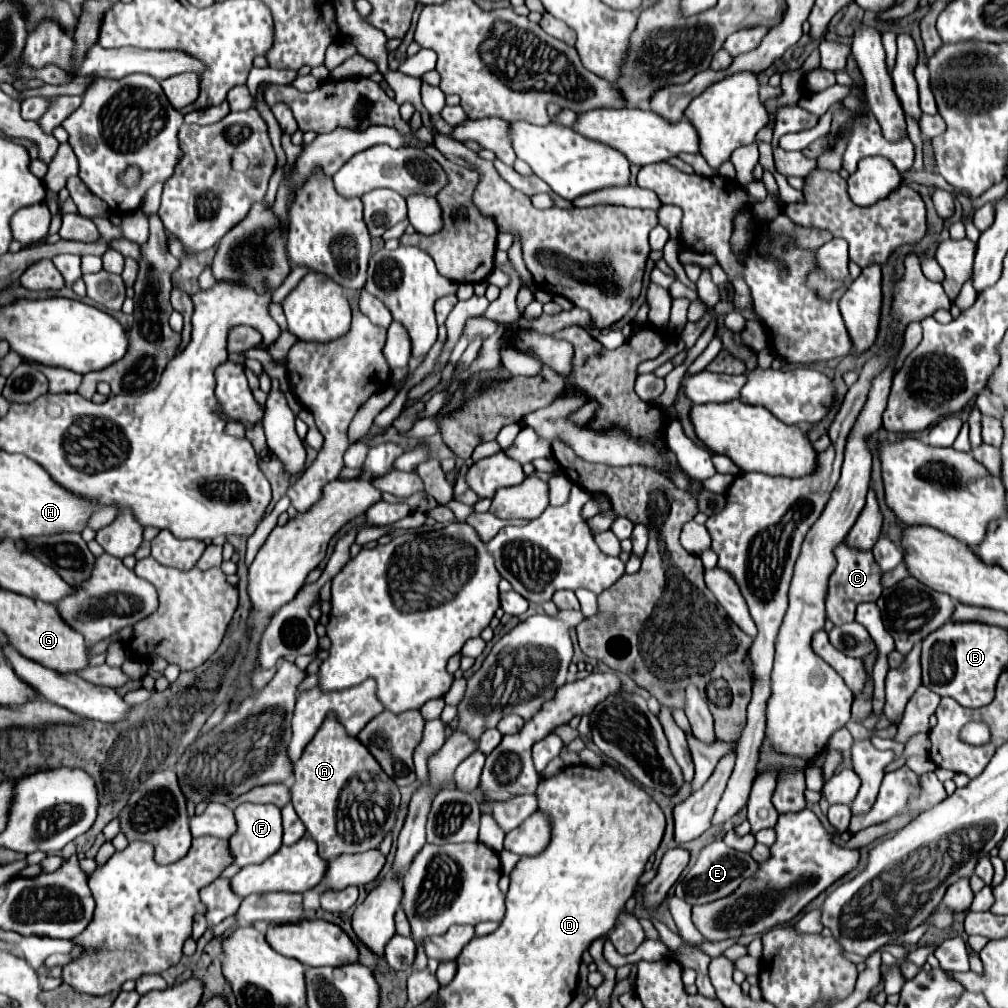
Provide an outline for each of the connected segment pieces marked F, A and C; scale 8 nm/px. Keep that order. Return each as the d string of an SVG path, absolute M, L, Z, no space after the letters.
M242 803L234 809L238 831L230 839L236 865L266 861L282 847L282 817L274 805Z
M334 713L326 717L322 729L318 729L302 757L294 763L294 785L290 793L298 817L318 843L318 853L326 861L342 853L378 847L394 827L400 805L400 791L394 781L380 769L358 737L348 735Z
M844 543L838 545L838 549L834 551L836 555L836 569L830 577L830 589L828 589L828 599L826 599L826 615L828 619L840 627L844 623L854 621L854 611L858 607L858 603L864 601L876 601L882 593L882 585L880 585L880 577L882 577L882 569L878 569L878 563L872 557L872 551L856 551L846 547Z

